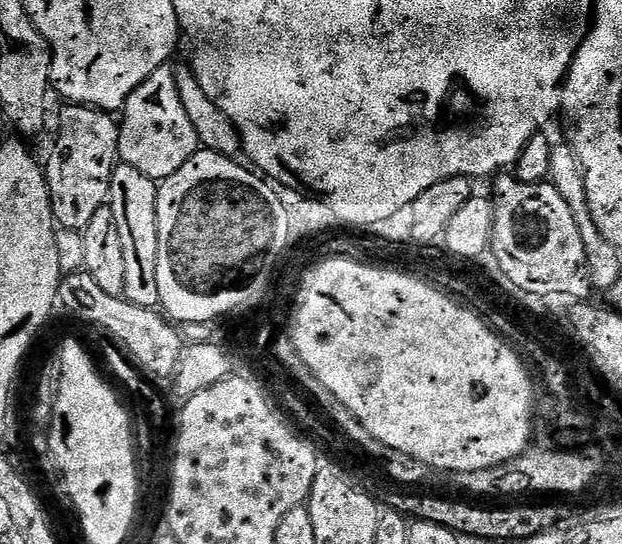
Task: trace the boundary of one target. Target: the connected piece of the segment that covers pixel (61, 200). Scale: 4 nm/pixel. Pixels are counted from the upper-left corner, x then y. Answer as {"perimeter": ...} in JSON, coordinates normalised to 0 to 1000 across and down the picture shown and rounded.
{"perimeter":[[[125,191],[103,193],[95,213],[95,235],[85,276],[71,300],[71,320],[80,349],[80,371],[85,375],[88,410],[96,421],[133,426],[145,412],[158,382],[175,368],[178,327],[188,305],[191,274],[191,232],[177,208]]]}

